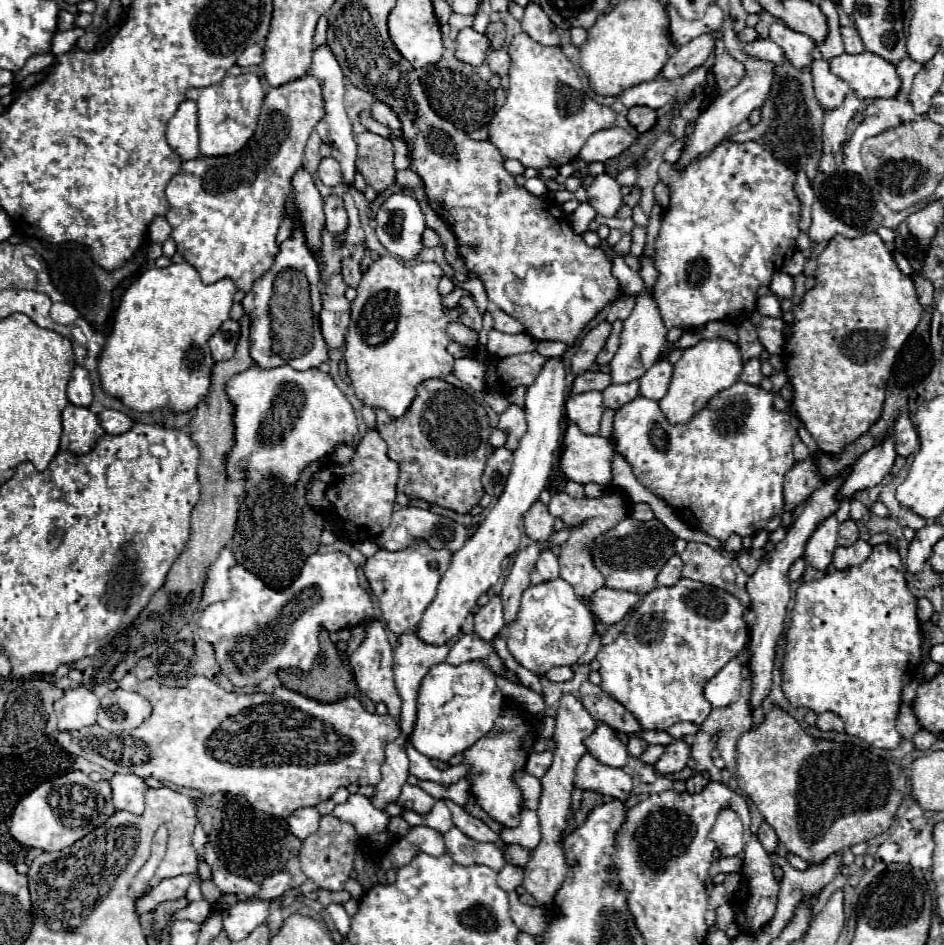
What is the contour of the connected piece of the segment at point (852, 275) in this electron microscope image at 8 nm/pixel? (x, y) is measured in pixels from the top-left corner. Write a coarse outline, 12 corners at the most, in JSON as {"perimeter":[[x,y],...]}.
{"perimeter":[[878,233],[834,235],[784,345],[792,407],[838,455],[920,321]]}

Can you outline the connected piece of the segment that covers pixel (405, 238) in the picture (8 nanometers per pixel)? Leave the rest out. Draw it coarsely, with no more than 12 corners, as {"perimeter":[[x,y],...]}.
{"perimeter":[[394,193],[382,207],[390,221],[378,241],[402,261],[424,249],[418,201]]}

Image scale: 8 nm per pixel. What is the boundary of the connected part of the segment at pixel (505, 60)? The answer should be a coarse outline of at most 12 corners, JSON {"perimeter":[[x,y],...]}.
{"perimeter":[[506,49],[488,51],[492,73],[508,75],[510,57]]}

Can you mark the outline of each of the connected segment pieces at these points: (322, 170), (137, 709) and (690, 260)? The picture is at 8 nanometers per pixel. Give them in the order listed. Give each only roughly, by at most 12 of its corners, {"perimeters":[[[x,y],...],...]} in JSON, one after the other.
{"perimeters":[[[328,157],[320,161],[318,175],[324,185],[342,183],[340,165]],[[118,687],[100,699],[98,725],[122,733],[150,717],[150,701]],[[724,139],[670,187],[664,327],[756,309],[796,251],[796,175]]]}

